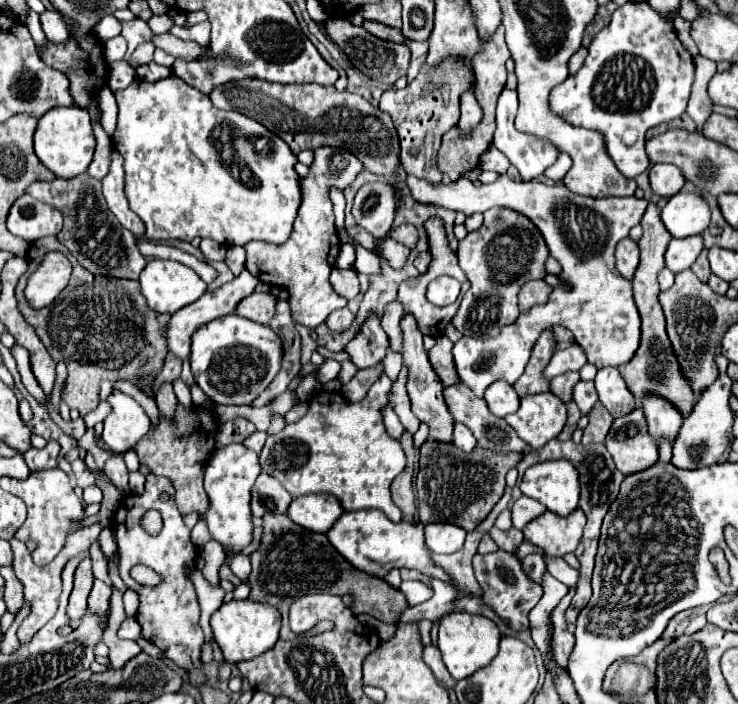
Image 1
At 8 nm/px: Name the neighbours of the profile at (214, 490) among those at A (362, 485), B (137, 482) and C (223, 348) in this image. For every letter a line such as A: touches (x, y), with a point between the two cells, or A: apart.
A: touches (259, 462)
B: apart
C: apart

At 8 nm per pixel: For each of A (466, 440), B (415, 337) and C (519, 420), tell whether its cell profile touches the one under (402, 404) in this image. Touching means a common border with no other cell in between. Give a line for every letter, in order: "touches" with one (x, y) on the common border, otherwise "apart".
A: apart
B: touches (408, 395)
C: apart

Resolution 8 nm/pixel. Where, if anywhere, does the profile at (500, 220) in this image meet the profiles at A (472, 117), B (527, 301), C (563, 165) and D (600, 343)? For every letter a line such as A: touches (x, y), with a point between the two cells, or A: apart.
A: apart
B: touches (520, 289)
C: apart
D: touches (528, 218)

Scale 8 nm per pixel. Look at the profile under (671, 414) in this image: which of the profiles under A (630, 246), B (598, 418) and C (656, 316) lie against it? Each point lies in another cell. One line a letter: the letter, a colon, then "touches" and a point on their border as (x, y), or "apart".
A: apart
B: apart
C: touches (666, 400)

